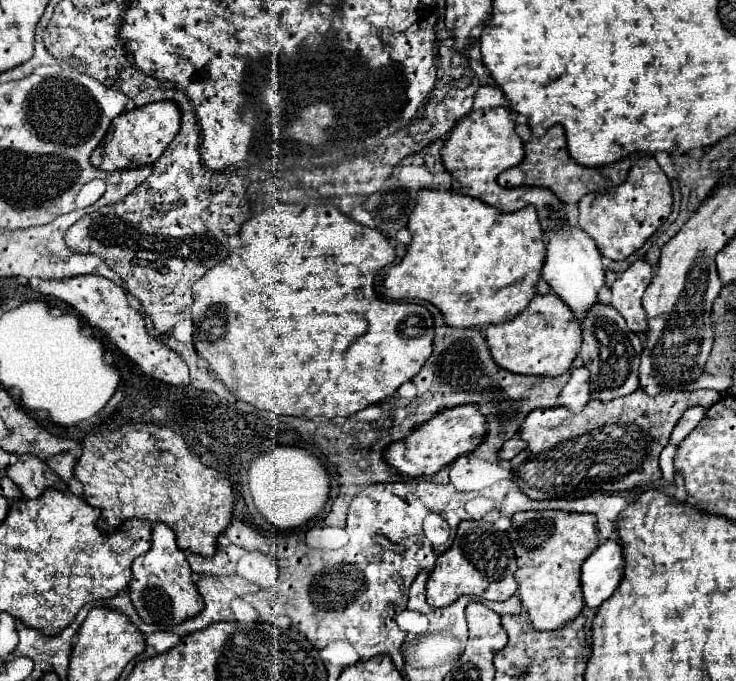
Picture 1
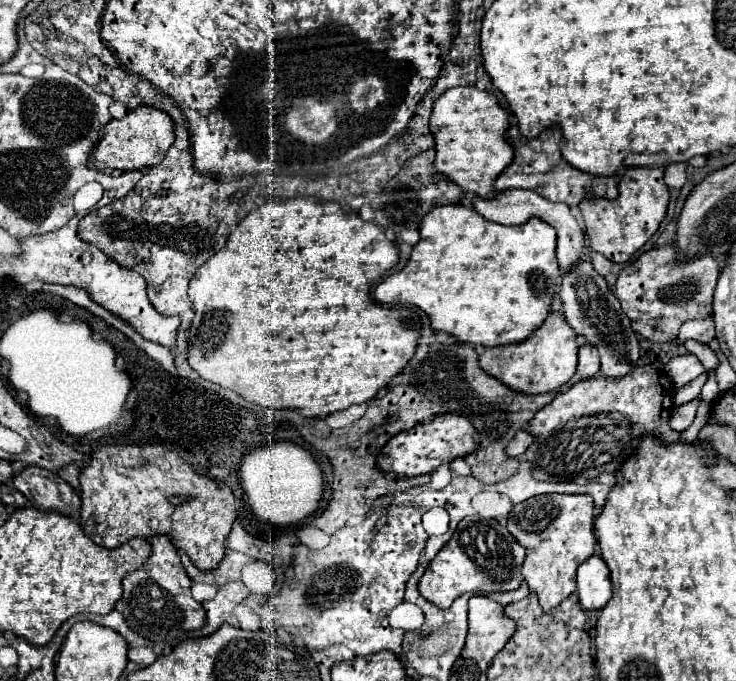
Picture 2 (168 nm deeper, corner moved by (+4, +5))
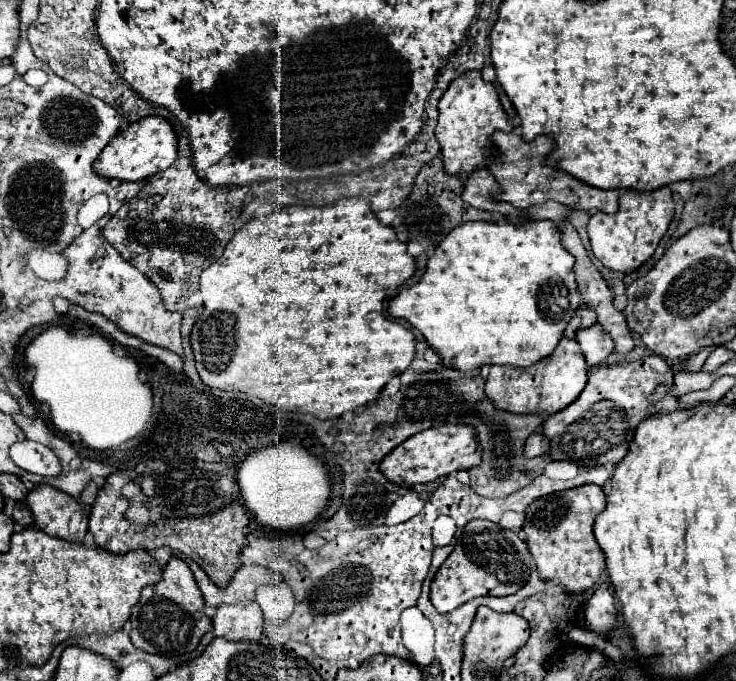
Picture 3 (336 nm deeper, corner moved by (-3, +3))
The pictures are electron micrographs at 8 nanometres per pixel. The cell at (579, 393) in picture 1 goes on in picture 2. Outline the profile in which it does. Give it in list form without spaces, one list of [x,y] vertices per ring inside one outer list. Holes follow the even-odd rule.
[[[584,341],[584,343],[580,345],[580,351],[578,351],[578,369],[576,369],[576,373],[578,373],[580,379],[590,379],[590,377],[594,377],[598,371],[600,371],[598,349],[596,349],[592,343]]]

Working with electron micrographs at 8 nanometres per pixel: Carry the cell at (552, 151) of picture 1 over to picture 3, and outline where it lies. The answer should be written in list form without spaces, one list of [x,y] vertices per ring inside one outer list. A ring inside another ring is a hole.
[[[497,131],[495,135],[491,135],[491,139],[493,139],[493,145],[501,153],[499,159],[493,159],[493,163],[489,163],[489,171],[495,175],[495,179],[501,185],[501,193],[495,195],[497,199],[507,201],[517,209],[527,209],[531,205],[545,203],[545,201],[551,199],[551,201],[563,203],[571,209],[583,209],[583,211],[599,209],[599,211],[605,211],[605,213],[617,211],[619,189],[597,189],[597,187],[591,187],[591,185],[571,177],[563,169],[551,167],[547,163],[547,155],[537,155],[535,145],[531,145],[533,149],[529,149],[529,143],[525,143],[523,137],[517,137],[515,133]]]

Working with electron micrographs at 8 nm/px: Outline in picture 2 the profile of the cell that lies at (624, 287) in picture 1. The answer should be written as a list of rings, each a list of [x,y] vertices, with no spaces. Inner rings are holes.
[[[674,245],[650,249],[618,275],[614,295],[628,315],[636,333],[652,343],[670,343],[688,319],[706,319],[712,315],[712,295],[720,277],[720,263],[708,251],[694,259],[684,259]]]

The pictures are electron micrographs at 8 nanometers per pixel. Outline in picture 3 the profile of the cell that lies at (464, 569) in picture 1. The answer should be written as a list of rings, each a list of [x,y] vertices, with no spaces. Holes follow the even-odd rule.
[[[473,519],[465,525],[463,539],[433,577],[431,603],[439,613],[449,613],[479,595],[513,595],[529,581],[531,569],[527,543],[515,531],[507,531],[491,521]]]

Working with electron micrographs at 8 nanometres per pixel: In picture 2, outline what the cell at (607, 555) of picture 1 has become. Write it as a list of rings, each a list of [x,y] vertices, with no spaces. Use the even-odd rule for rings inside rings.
[[[592,555],[578,567],[578,597],[580,605],[588,611],[602,609],[612,597],[610,573],[602,557]]]

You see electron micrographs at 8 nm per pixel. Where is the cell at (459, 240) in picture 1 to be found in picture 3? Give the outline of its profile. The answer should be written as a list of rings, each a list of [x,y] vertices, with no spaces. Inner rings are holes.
[[[469,221],[461,227],[453,227],[453,231],[441,239],[427,261],[423,277],[415,285],[401,289],[389,301],[389,313],[407,319],[419,329],[447,367],[459,371],[471,371],[485,363],[527,367],[553,353],[553,347],[563,337],[565,325],[581,305],[573,263],[573,255],[561,245],[557,225],[549,221]]]

